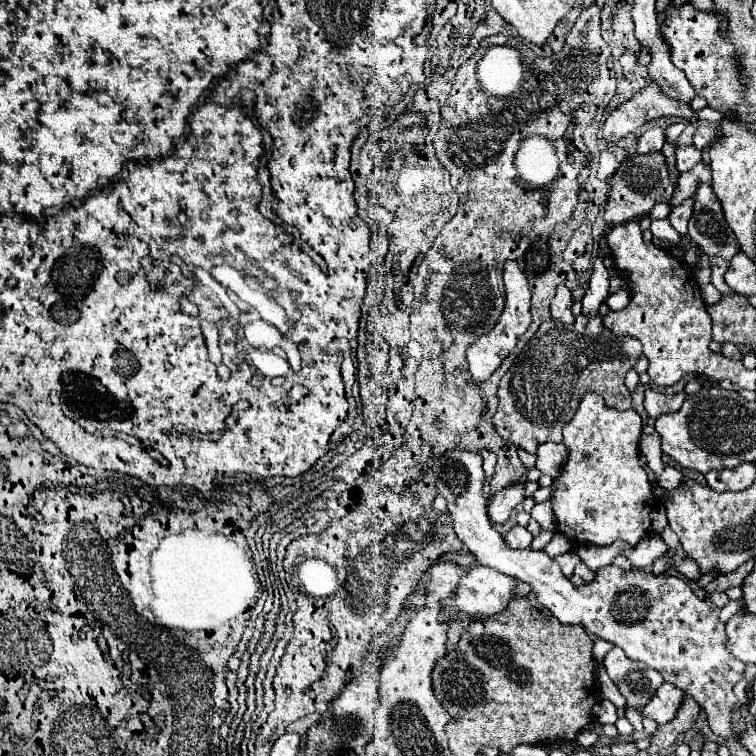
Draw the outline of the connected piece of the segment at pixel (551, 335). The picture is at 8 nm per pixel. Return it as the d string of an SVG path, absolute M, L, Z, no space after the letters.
M579 314L573 324L563 324L555 320L545 320L535 336L527 342L515 364L505 372L499 382L499 408L493 416L493 424L503 440L535 454L537 446L543 442L561 442L561 428L573 418L581 398L587 392L597 392L605 398L605 404L615 410L629 410L631 408L631 394L625 388L625 374L635 366L641 356L641 342L633 338L617 340L605 326L601 324L599 316L583 316Z

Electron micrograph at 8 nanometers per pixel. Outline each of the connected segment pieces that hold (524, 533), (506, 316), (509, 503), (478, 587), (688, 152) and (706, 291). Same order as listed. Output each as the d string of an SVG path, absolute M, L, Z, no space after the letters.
M513 526L507 534L505 534L505 544L509 548L529 548L531 546L533 536L529 534L527 528L523 526Z
M507 260L505 262L505 272L503 272L503 282L505 282L505 308L501 312L499 322L489 330L487 334L479 336L469 348L467 348L467 362L469 362L469 372L477 382L487 380L503 362L503 358L515 348L517 340L527 332L531 324L531 314L529 314L529 302L531 302L531 290L527 284L527 278L519 266L517 260Z
M521 482L521 484L515 484L515 486L507 488L507 490L495 492L495 496L491 498L491 502L487 506L491 524L503 524L509 518L509 514L525 500L523 490L525 490L525 486Z
M487 566L471 568L457 584L457 590L453 592L453 596L441 600L441 612L439 612L441 622L451 622L451 620L457 620L459 616L469 616L471 620L485 620L491 614L497 614L511 600L515 582L517 582L515 578L509 578L495 570L489 570Z
M677 146L675 158L677 158L677 170L687 172L701 160L701 152L695 146Z
M711 283L700 286L700 290L706 306L711 306L721 299L722 294Z

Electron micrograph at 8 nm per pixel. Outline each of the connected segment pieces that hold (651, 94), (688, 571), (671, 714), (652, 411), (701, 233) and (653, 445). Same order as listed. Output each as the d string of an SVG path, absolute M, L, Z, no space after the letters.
M651 82L643 90L639 90L631 100L623 102L615 108L605 124L603 124L603 138L607 142L617 142L635 128L643 126L645 122L663 118L663 116L679 116L679 118L693 118L695 112L689 104L669 98L661 92L661 88Z
M667 550L667 556L671 557L675 563L675 568L688 580L697 580L702 574L697 563L691 559L683 559L681 556L675 556L673 550Z
M665 682L657 690L657 694L651 698L651 702L643 708L643 712L651 716L657 724L671 722L677 716L677 710L681 708L683 698L685 698L683 690L677 690L677 686Z
M645 388L645 412L649 418L657 418L661 414L669 414L669 412L675 412L681 402L685 400L685 394L679 392L679 394L673 394L673 396L665 396L665 394L659 394L655 392L653 388Z
M701 182L693 198L695 206L689 220L689 236L703 248L707 256L721 256L731 260L735 254L739 254L739 246L723 218L721 202L713 194L711 184Z
M659 434L643 436L643 440L641 440L641 452L647 458L647 466L651 468L651 472L657 478L663 472L663 468L665 468L663 460L661 460L663 452L661 452L661 444L659 444Z

